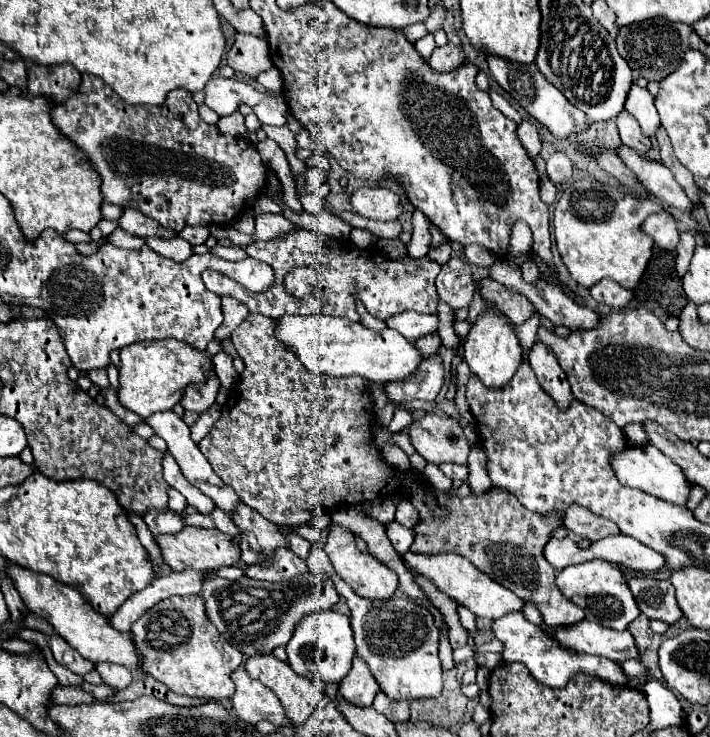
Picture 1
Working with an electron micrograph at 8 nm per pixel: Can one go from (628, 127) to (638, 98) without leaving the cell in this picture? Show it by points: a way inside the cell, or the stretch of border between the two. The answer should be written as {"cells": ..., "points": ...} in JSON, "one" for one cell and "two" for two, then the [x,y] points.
{"cells":"two","points":[[625,110],[637,119],[641,133],[650,143]]}

